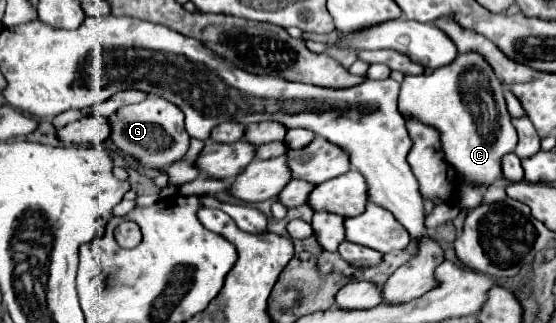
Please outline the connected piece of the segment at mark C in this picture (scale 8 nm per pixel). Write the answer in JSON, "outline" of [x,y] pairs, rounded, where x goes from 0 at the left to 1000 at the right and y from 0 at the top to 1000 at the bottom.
{"outline":[[[854,161],[826,167],[815,198],[786,211],[775,229],[728,235],[718,285],[718,347],[746,359],[793,409],[800,489],[833,545],[836,570],[883,576],[905,545],[901,489],[930,452],[930,409],[908,334],[901,254]]]}

